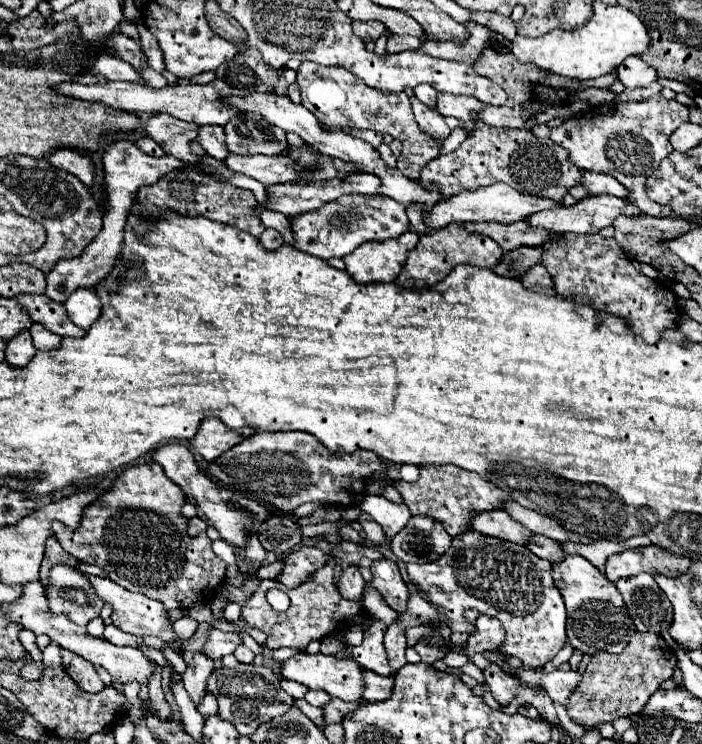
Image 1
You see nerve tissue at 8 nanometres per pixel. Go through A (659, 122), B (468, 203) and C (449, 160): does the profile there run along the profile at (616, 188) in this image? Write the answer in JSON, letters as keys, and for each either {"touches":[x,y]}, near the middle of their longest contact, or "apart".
{"A":{"touches":[610,176]},"B":"apart","C":{"touches":[578,183]}}

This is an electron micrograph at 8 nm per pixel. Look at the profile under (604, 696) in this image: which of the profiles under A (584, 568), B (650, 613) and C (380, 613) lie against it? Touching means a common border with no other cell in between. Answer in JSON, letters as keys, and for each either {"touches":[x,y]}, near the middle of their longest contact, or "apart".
{"A":{"touches":[619,652]},"B":{"touches":[647,631]},"C":"apart"}

